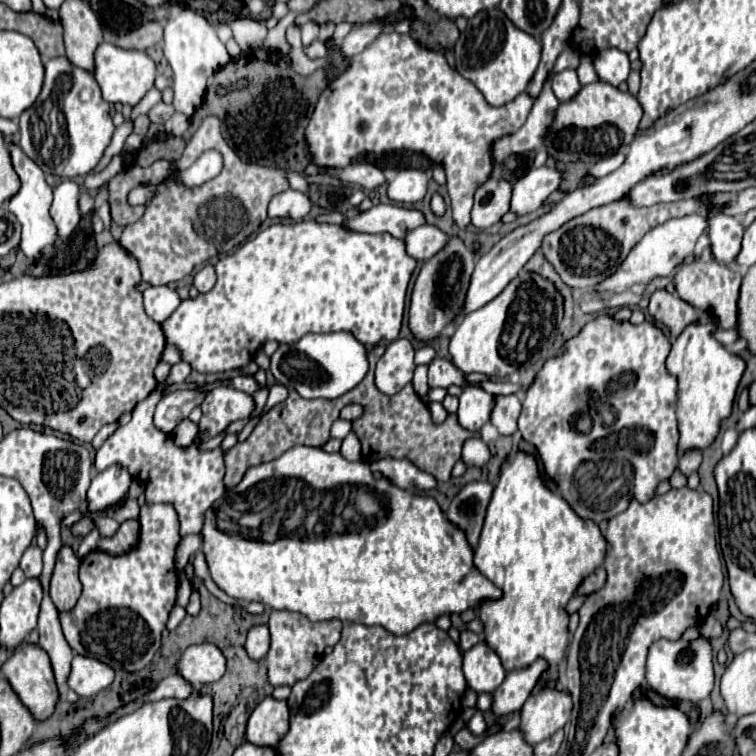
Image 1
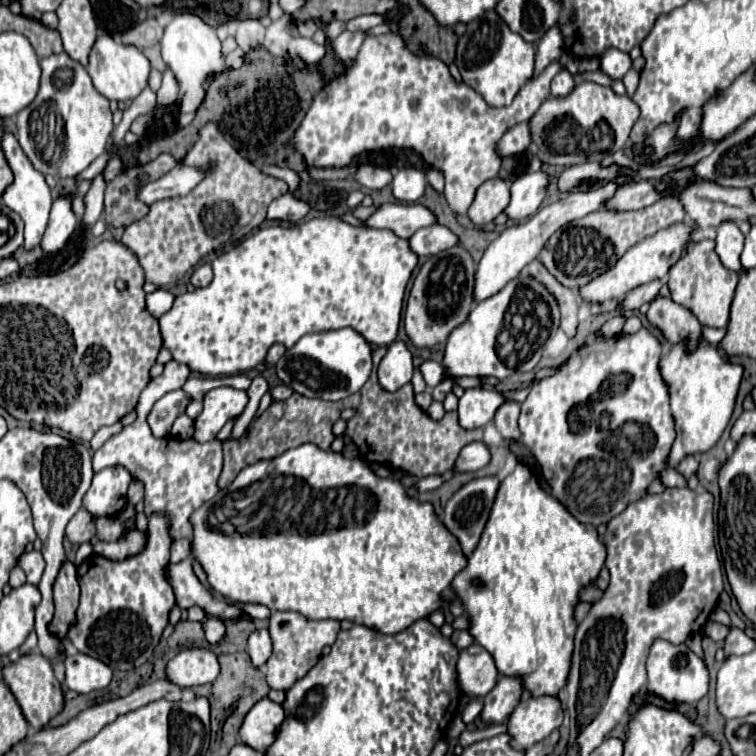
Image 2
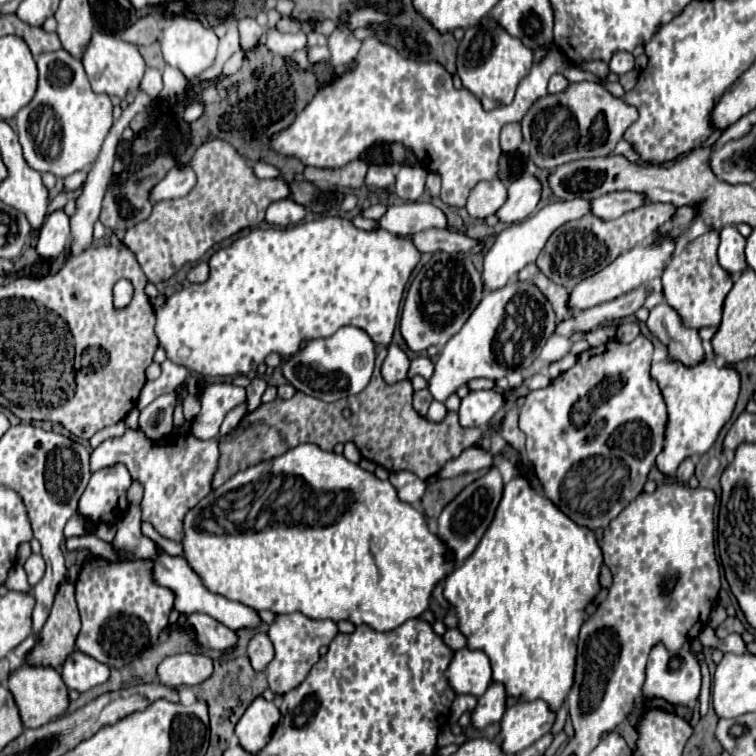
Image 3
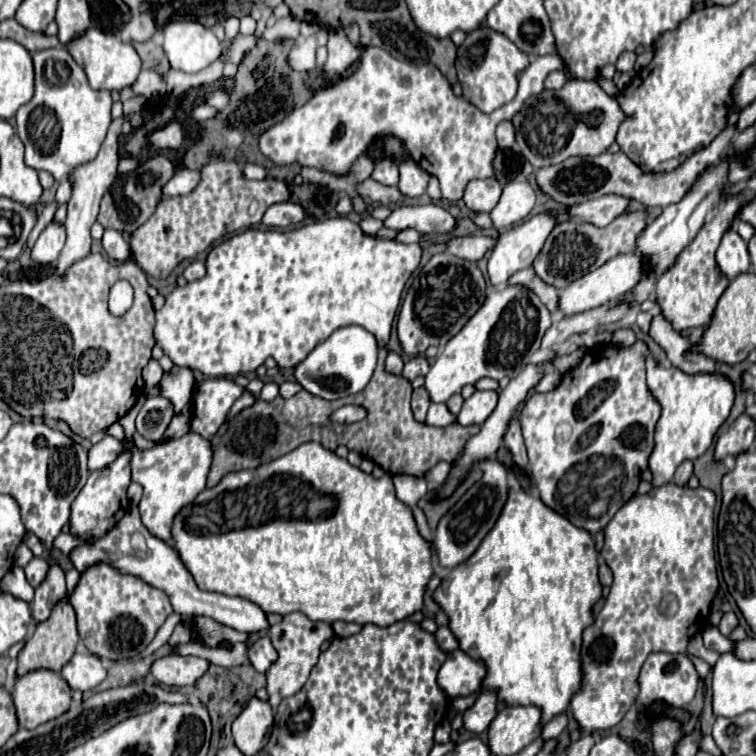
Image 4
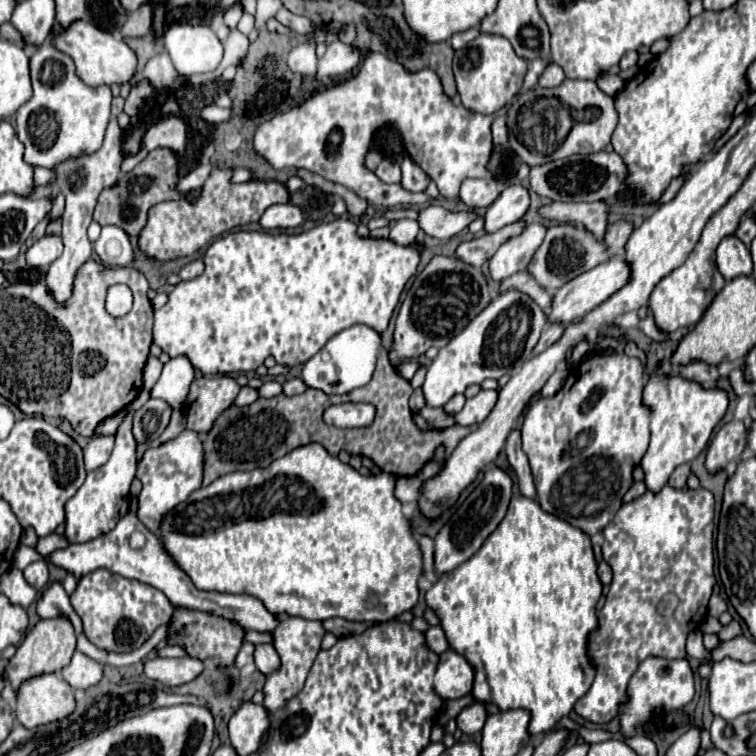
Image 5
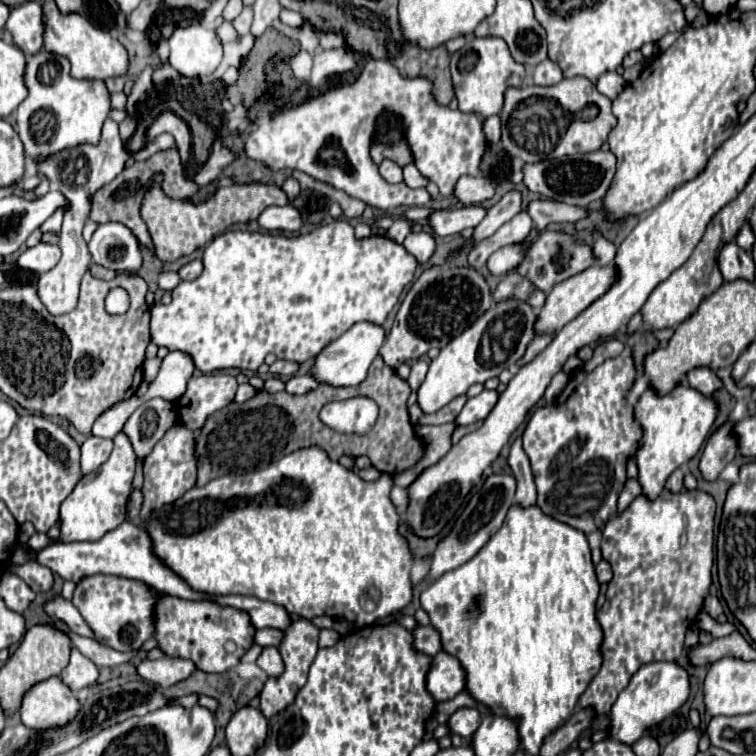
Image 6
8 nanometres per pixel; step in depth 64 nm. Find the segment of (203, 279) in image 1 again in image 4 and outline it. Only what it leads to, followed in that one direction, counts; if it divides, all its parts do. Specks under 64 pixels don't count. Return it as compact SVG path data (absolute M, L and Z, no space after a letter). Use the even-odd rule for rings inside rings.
M200 260L192 262L192 264L184 270L184 278L186 278L188 282L192 282L192 280L200 280L204 274L206 274L206 264L200 262Z

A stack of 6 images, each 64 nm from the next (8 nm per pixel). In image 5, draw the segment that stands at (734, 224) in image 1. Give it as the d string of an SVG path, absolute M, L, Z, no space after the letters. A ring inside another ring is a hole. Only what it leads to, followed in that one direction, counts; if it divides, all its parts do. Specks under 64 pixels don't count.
M726 236L718 250L716 250L716 264L720 274L726 280L732 280L736 276L750 276L752 274L752 258L750 250L744 242L740 242L736 236Z

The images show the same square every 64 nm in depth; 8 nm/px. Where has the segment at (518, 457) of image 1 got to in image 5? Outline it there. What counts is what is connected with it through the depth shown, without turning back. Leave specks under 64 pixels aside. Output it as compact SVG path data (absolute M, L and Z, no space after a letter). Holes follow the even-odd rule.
M512 496L508 512L504 516L504 520L498 524L498 528L486 538L486 542L482 544L482 548L464 564L460 564L456 570L452 570L450 574L444 574L428 592L426 592L426 602L428 606L440 616L442 628L446 632L446 638L450 642L450 646L462 654L474 668L476 678L474 678L474 688L472 694L476 700L480 702L492 702L498 704L500 710L512 710L512 708L526 708L532 714L532 722L530 722L530 734L532 736L540 736L548 730L554 728L554 724L562 718L568 716L568 712L572 710L574 702L584 696L584 692L588 692L592 678L594 678L594 668L588 662L586 656L586 638L588 634L596 628L598 620L596 620L596 602L602 596L602 584L598 580L596 574L596 558L592 552L592 542L590 536L580 532L580 528L572 528L572 524L568 524L566 520L560 520L558 516L552 516L548 512L544 512L540 508L540 504L532 498L526 496Z

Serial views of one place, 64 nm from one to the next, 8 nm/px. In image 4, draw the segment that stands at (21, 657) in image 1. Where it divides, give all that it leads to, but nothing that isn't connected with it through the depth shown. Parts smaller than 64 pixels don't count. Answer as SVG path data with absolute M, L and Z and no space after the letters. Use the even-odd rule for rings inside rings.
M44 668L18 676L14 690L12 690L18 722L22 728L36 728L56 716L62 716L70 708L70 696L72 696L72 690L66 684L66 680L58 672L44 670Z

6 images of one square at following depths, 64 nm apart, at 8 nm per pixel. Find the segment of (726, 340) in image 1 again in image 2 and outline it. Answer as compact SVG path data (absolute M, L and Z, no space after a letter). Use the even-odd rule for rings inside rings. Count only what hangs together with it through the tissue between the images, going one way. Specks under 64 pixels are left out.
M704 328L702 334L704 334L704 338L706 338L710 344L716 346L716 344L720 344L720 342L724 340L726 330L724 330L724 328Z

